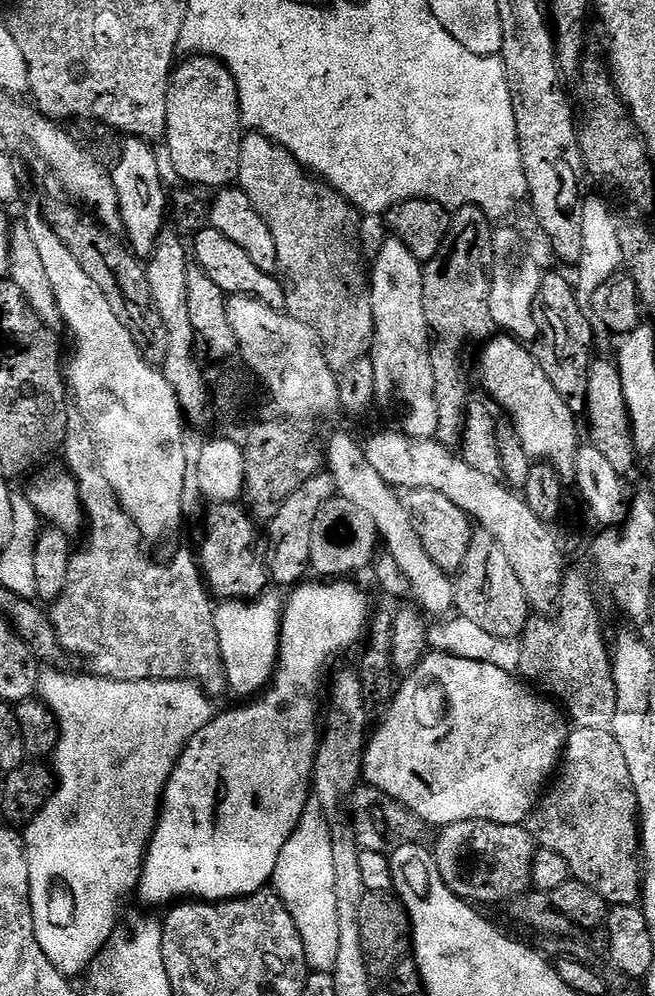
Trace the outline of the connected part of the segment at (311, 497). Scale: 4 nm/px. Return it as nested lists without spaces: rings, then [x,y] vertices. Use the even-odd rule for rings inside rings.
[[[321,470],[308,480],[282,502],[278,514],[267,521],[268,528],[268,552],[266,548],[266,563],[268,565],[268,575],[271,583],[288,584],[287,586],[296,586],[305,579],[304,575],[309,575],[310,569],[310,532],[314,525],[314,518],[318,514],[319,508],[325,500],[331,500],[336,496],[336,487],[332,477],[327,471]],[[304,576],[304,577],[303,577]]]

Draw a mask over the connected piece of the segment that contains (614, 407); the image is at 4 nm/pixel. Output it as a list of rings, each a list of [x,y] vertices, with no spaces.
[[[593,359],[591,368],[588,369],[588,385],[586,386],[586,417],[588,416],[587,439],[605,458],[614,465],[614,470],[621,474],[628,471],[636,464],[638,453],[636,443],[632,440],[632,423],[626,406],[626,396],[622,394],[622,374],[617,370],[611,359]]]

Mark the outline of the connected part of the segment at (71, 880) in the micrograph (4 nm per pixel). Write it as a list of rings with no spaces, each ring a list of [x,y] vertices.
[[[48,670],[40,673],[40,686],[38,689],[39,699],[50,706],[50,710],[58,718],[60,723],[60,741],[54,753],[54,775],[56,778],[56,790],[52,793],[52,797],[46,802],[46,806],[38,814],[38,818],[34,818],[31,824],[23,829],[22,835],[24,838],[24,849],[28,852],[28,865],[30,866],[30,902],[32,903],[32,913],[34,914],[34,934],[38,938],[38,946],[42,946],[42,954],[46,954],[46,958],[50,958],[50,962],[54,962],[54,966],[62,975],[69,978],[79,977],[81,973],[87,969],[88,965],[92,963],[93,958],[97,956],[106,946],[106,942],[112,937],[113,930],[118,926],[118,919],[116,920],[116,911],[120,908],[120,903],[123,902],[124,896],[128,896],[137,891],[140,883],[140,873],[144,870],[144,858],[148,855],[148,845],[152,842],[152,834],[156,830],[160,809],[162,807],[162,797],[164,794],[164,787],[168,784],[170,774],[174,770],[174,766],[180,760],[181,754],[185,747],[190,742],[190,738],[194,738],[194,734],[198,734],[198,730],[202,730],[202,726],[206,726],[212,721],[214,715],[213,697],[209,696],[207,692],[198,684],[192,683],[190,680],[131,680],[130,682],[122,682],[121,680],[107,680],[105,676],[97,676],[95,674],[83,674],[84,676],[67,676],[64,672],[48,672]]]

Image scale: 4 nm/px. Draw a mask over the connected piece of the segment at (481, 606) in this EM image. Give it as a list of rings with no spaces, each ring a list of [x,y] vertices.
[[[483,530],[473,531],[465,562],[459,568],[454,583],[455,611],[459,616],[470,618],[470,622],[486,630],[486,634],[494,634],[494,638],[516,640],[524,635],[530,619],[526,590],[522,590],[522,582],[518,582],[518,577],[514,575],[502,546],[498,546],[490,534]]]

